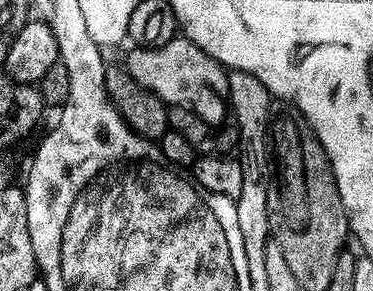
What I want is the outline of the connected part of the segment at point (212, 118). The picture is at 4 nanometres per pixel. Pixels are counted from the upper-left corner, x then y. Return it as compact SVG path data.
M176 35L164 47L131 48L131 53L124 60L124 68L140 83L140 87L154 93L167 106L190 109L202 121L212 127L218 127L228 117L228 73L219 61L212 59L196 43L187 37Z

